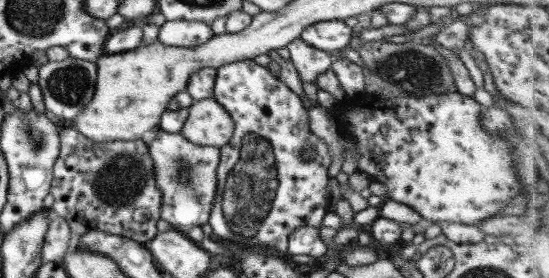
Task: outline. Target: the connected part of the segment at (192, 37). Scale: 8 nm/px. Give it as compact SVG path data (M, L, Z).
M194 20L166 21L158 29L158 42L166 46L196 48L208 42L213 36L210 25Z

